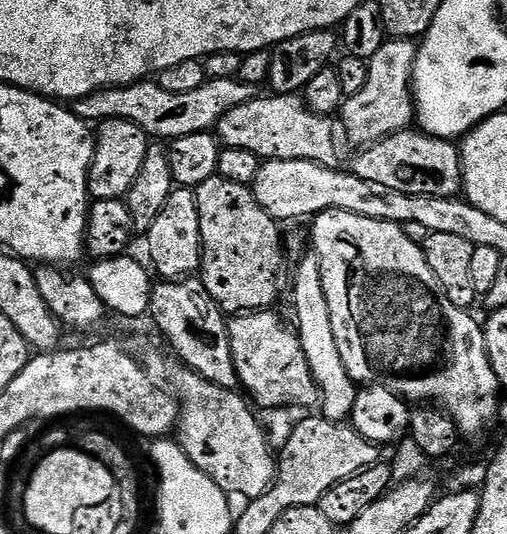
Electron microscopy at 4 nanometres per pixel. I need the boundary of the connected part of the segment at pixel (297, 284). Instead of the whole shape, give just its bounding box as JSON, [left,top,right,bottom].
[293,254,359,421]

